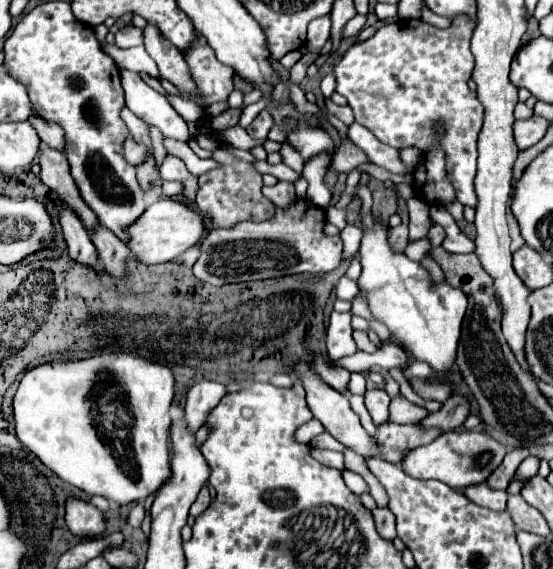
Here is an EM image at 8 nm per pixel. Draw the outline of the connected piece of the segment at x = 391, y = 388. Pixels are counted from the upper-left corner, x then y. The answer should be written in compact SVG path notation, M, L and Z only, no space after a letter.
M373 366L369 369L371 372L381 374L386 380L386 392L390 396L390 398L394 398L395 396L400 394L400 388L398 383L390 376L389 372L385 369L382 369L378 366Z

